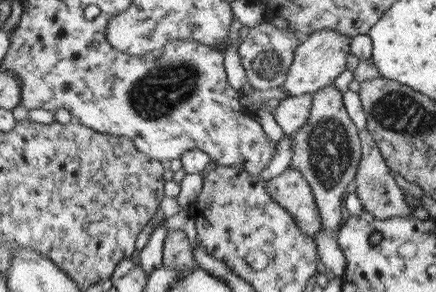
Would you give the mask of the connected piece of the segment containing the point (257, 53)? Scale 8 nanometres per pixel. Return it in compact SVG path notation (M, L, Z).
M263 21L255 27L249 28L247 35L237 45L238 56L245 77L252 89L273 89L280 87L285 81L287 68L291 66L294 49L299 43L291 30L273 27L268 21Z

